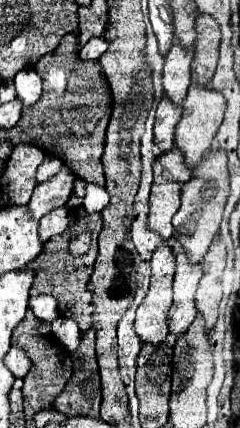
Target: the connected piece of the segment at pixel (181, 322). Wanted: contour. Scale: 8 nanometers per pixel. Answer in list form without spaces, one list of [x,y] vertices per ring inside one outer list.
[[[181,249],[177,253],[177,271],[175,271],[175,281],[173,281],[175,299],[169,311],[169,329],[175,335],[185,333],[197,315],[195,293],[197,293],[201,275],[203,275],[201,263],[189,263],[185,249]]]

